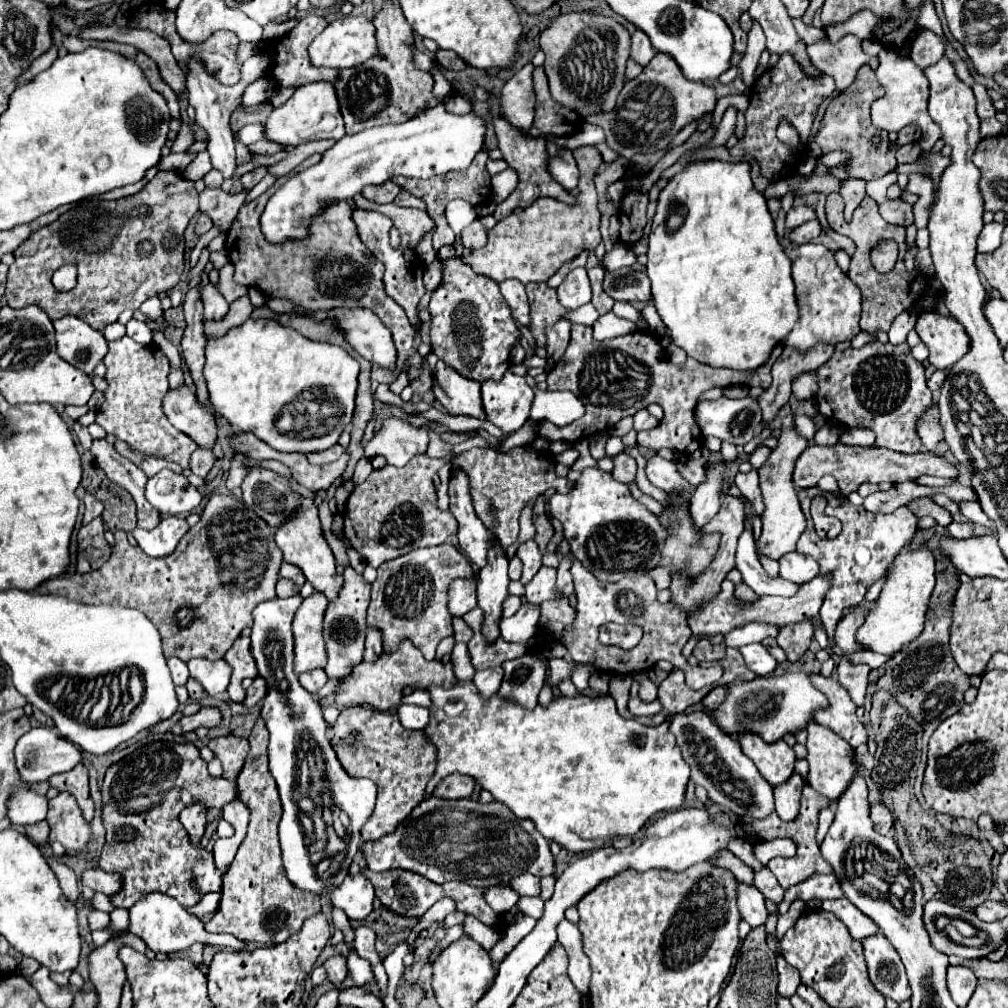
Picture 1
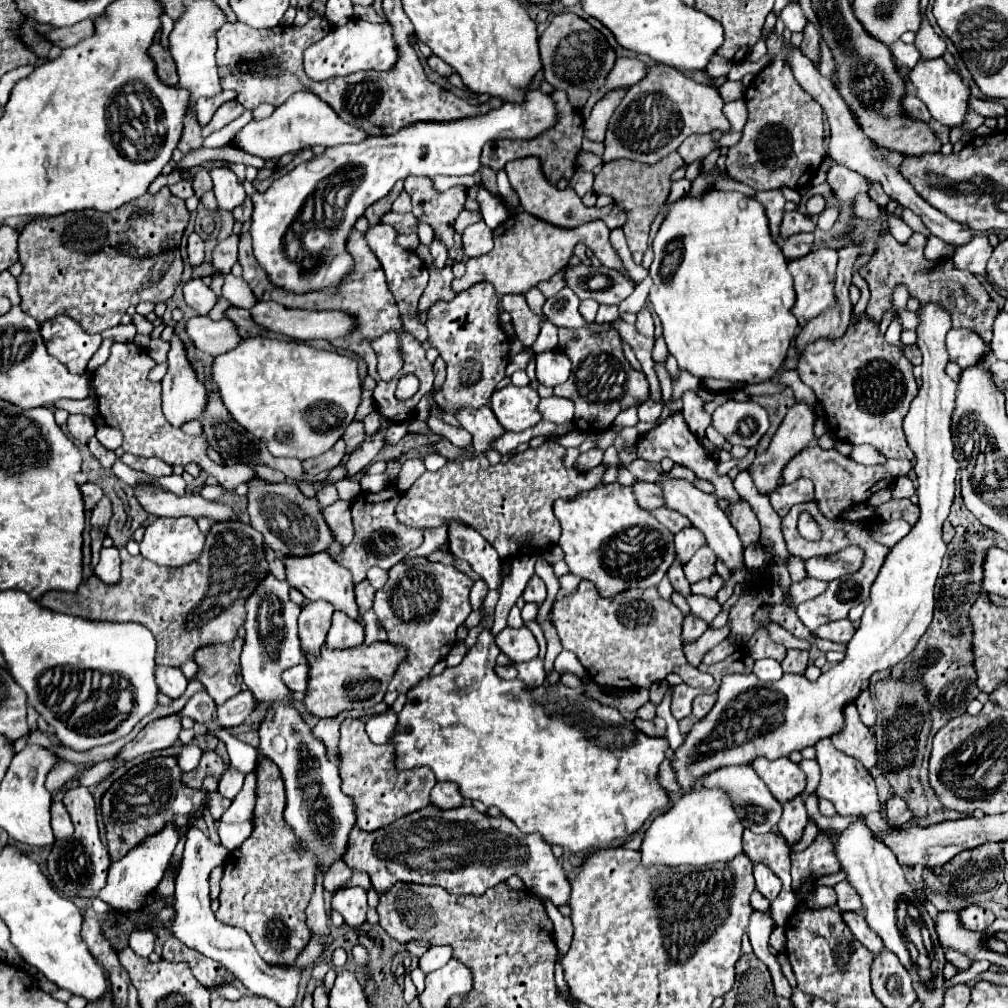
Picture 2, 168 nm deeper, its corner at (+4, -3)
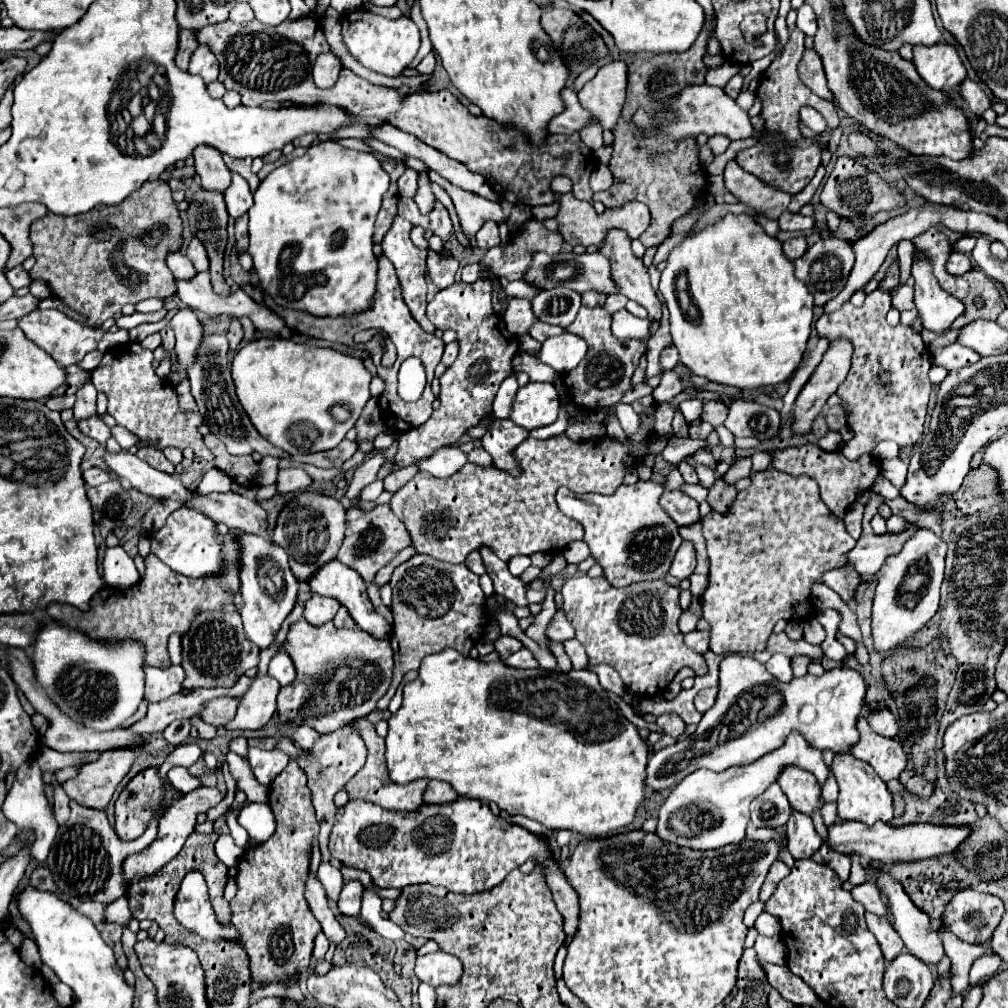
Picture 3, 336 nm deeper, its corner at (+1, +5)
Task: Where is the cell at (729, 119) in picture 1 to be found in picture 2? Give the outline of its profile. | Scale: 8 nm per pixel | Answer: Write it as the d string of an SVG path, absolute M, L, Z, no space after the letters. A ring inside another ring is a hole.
M744 98L726 103L723 113L730 120L730 132L741 132L748 118L748 110Z

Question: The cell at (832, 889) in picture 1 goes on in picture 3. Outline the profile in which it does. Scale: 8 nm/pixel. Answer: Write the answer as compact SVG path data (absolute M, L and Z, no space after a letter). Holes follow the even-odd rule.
M867 880L867 882L863 882L863 884L853 886L851 896L853 896L857 902L861 902L861 904L865 906L865 910L871 912L871 914L877 914L877 916L885 916L885 914L887 914L887 906L883 904L881 894L879 894L879 890L877 890L877 886L875 886L873 882Z

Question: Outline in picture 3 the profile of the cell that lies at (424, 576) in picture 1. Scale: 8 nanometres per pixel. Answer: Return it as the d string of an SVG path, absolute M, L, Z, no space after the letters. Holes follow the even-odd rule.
M415 554L393 570L389 584L393 588L391 614L395 622L391 646L395 650L395 668L389 690L377 702L379 710L387 710L401 678L409 670L417 670L425 656L445 648L469 654L475 642L483 636L483 628L487 624L487 620L483 620L485 594L479 586L479 576L473 574L465 564L449 564L433 560L425 554Z

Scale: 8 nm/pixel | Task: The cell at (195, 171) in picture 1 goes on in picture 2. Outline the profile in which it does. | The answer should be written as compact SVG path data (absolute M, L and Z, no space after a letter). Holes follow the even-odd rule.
M180 180L180 182L178 182L178 184L174 184L174 186L170 186L170 192L172 192L174 196L182 198L182 200L186 200L186 198L194 196L194 190L192 190L192 182L184 182L184 180Z

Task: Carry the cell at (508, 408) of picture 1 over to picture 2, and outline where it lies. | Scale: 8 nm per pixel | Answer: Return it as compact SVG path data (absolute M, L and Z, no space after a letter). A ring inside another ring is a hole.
M508 384L506 388L494 392L494 396L490 398L490 408L506 430L522 432L542 420L542 414L538 412L538 402L540 396L534 388L516 388Z

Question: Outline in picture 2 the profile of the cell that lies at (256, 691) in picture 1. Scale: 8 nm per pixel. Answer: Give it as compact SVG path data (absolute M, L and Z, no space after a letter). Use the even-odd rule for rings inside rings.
M240 692L236 694L234 698L230 698L226 704L218 706L218 724L222 728L234 728L234 726L240 726L248 716L250 712L254 710L254 696L252 692Z

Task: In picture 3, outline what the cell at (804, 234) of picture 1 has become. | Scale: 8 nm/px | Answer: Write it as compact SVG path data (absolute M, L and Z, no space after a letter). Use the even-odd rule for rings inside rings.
M797 236L797 238L791 238L791 240L783 242L783 252L789 260L801 258L805 250L807 250L807 240L803 236Z

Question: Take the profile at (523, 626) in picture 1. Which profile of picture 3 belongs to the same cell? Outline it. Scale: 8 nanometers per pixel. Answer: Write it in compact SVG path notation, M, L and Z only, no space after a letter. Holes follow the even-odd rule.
M499 636L495 640L495 650L501 654L501 660L505 660L509 654L513 654L513 652L517 652L521 648L523 648L521 640L517 640L513 636Z

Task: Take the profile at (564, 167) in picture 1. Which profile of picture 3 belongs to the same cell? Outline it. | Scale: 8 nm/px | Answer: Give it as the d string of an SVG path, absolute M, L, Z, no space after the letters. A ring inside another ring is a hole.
M599 164L595 170L593 170L593 176L589 178L589 184L591 184L591 190L593 192L599 192L599 190L605 190L613 184L613 174L609 172L609 168L605 164Z

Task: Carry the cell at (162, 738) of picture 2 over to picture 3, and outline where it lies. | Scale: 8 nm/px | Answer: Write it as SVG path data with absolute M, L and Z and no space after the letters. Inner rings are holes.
M113 748L101 752L99 760L81 766L79 776L67 780L63 790L79 804L103 810L141 750L143 748Z

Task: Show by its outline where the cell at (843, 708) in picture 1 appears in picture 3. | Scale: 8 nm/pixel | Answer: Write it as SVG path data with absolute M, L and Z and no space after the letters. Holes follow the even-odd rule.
M863 716L857 720L857 730L859 730L859 742L851 748L851 754L871 764L885 782L897 780L907 764L907 754L903 752L901 742L877 736L877 732L869 728Z

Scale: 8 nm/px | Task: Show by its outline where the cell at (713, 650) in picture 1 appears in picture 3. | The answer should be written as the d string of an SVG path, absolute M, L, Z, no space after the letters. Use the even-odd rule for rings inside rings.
M775 468L765 470L765 472L757 472L751 474L753 484L737 494L737 500L733 502L731 510L727 516L719 514L719 512L711 512L707 518L703 518L703 536L707 540L707 554L709 554L709 586L703 592L703 618L709 624L709 632L711 632L711 644L709 650L715 654L733 654L733 652L755 652L755 650L765 650L765 642L769 638L769 634L773 632L773 626L777 624L777 620L785 618L785 620L799 620L803 616L807 616L807 604L809 602L809 584L813 580L821 582L823 572L839 568L845 564L845 554L855 546L855 540L851 538L851 534L847 532L845 524L841 518L833 516L833 512L829 512L829 508L823 504L823 500L819 498L819 488L817 482L809 476L789 476L785 472L779 472Z

